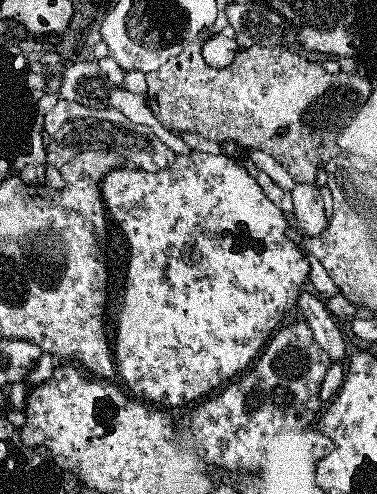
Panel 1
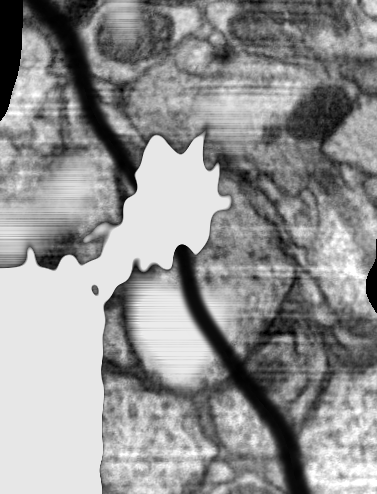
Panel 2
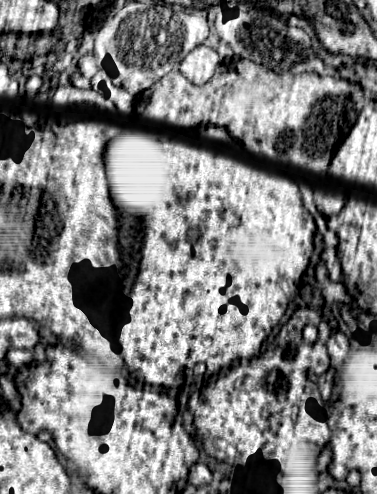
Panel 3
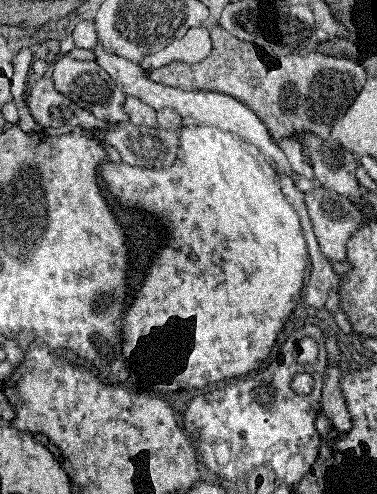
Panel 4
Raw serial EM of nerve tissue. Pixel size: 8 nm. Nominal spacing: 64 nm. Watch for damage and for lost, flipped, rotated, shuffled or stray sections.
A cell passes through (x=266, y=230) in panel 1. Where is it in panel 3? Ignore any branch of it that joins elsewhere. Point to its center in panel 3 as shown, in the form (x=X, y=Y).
(x=216, y=301)

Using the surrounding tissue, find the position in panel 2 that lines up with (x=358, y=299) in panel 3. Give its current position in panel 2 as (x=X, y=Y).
(x=340, y=321)

